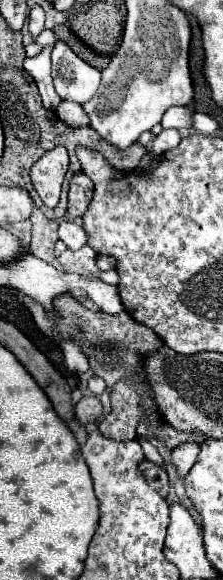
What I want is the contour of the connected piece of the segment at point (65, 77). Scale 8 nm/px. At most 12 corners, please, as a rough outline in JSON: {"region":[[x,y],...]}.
{"region":[[57,41],[51,61],[61,99],[85,103],[101,71]]}

